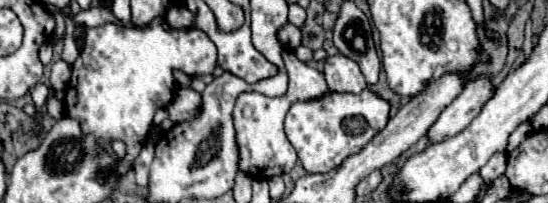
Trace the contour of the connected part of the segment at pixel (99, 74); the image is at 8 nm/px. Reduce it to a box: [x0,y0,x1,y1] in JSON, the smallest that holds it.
[65,17,217,173]

